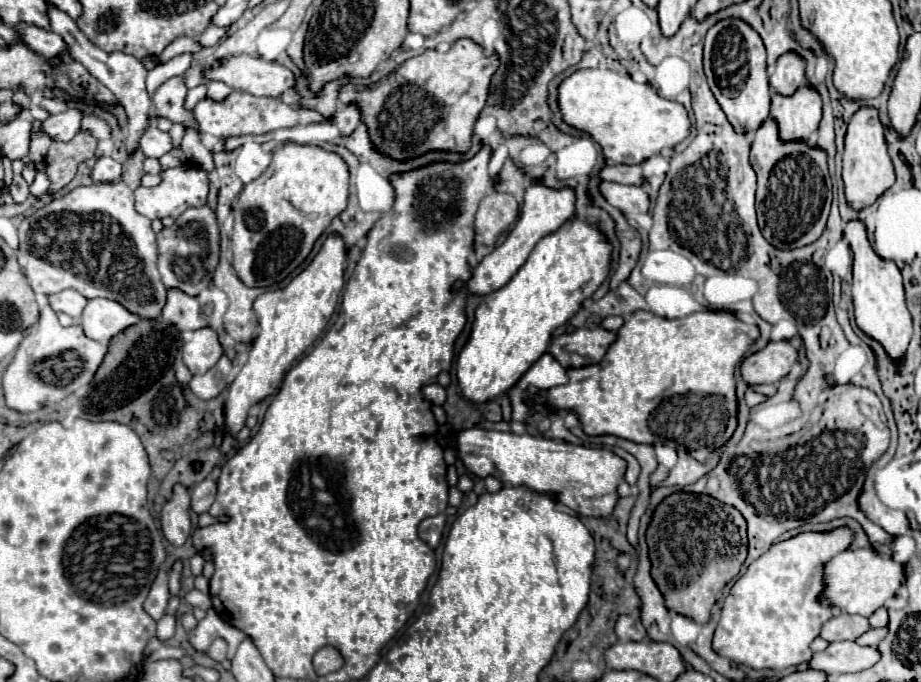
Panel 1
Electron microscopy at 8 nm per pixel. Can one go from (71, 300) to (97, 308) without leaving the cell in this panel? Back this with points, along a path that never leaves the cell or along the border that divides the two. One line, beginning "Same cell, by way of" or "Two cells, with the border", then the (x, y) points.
Two cells, with the border (78, 322), (80, 320), (80, 317), (82, 317), (82, 313), (84, 312), (86, 305), (88, 304), (89, 298)

